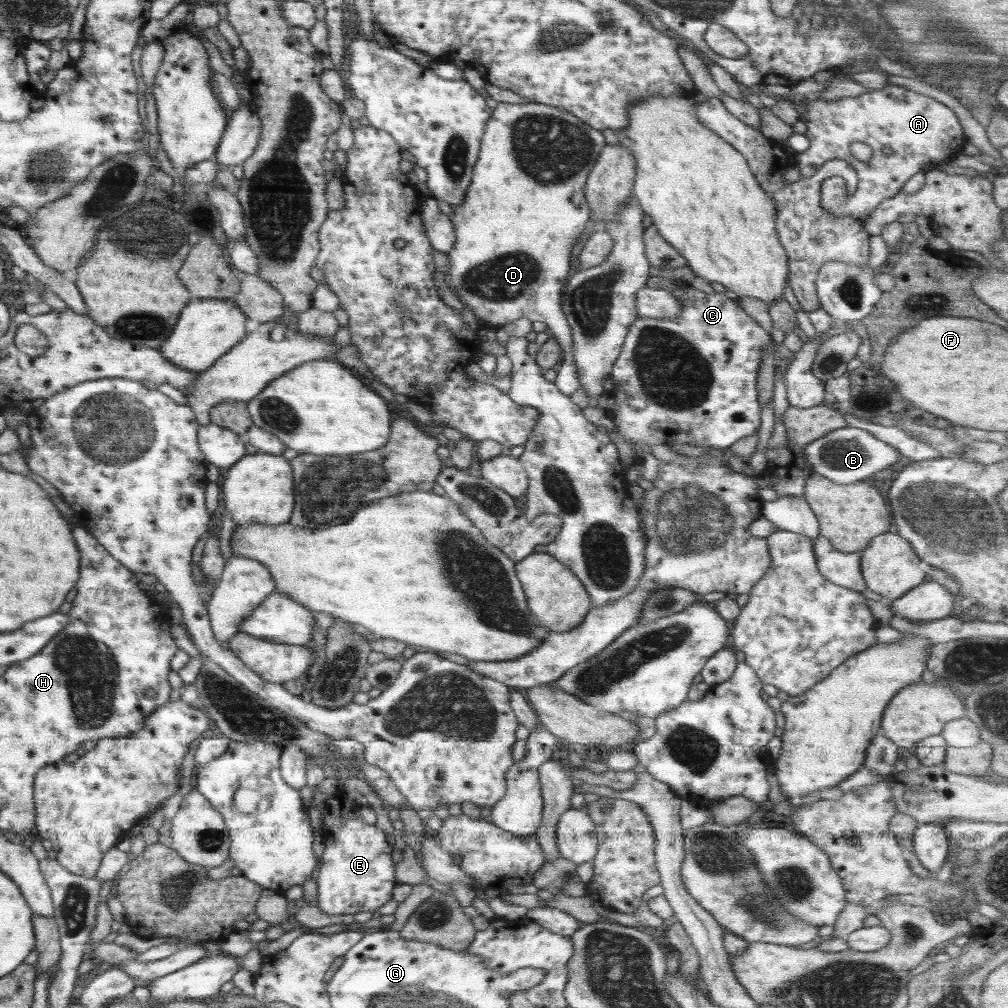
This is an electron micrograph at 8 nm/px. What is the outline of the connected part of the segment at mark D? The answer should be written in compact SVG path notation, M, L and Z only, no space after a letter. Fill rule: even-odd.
M499 102L485 126L464 201L452 209L450 216L456 243L452 250L446 252L450 264L446 283L453 294L464 306L472 309L483 324L490 322L499 328L519 318L547 324L563 353L553 383L566 396L575 393L581 384L570 342L571 328L562 310L561 294L570 274L570 252L590 219L585 184L606 144L601 131L582 122L571 112L561 112L557 107L542 103Z

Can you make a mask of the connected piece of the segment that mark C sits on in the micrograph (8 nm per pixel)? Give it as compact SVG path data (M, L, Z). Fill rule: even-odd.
M690 284L686 288L670 291L680 302L681 311L676 318L637 317L628 327L622 349L612 365L609 378L613 382L614 415L618 430L608 432L617 446L621 465L629 468L638 462L632 443L646 452L657 444L674 445L675 442L700 446L716 454L727 451L737 440L756 434L761 425L761 404L758 400L757 378L763 361L763 352L773 346L772 338L739 303L724 293L707 294Z

